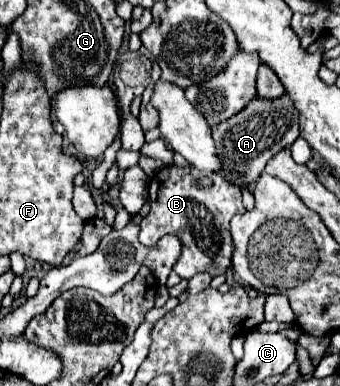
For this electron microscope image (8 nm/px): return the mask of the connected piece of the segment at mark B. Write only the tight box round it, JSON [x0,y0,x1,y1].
[139,167,245,279]

